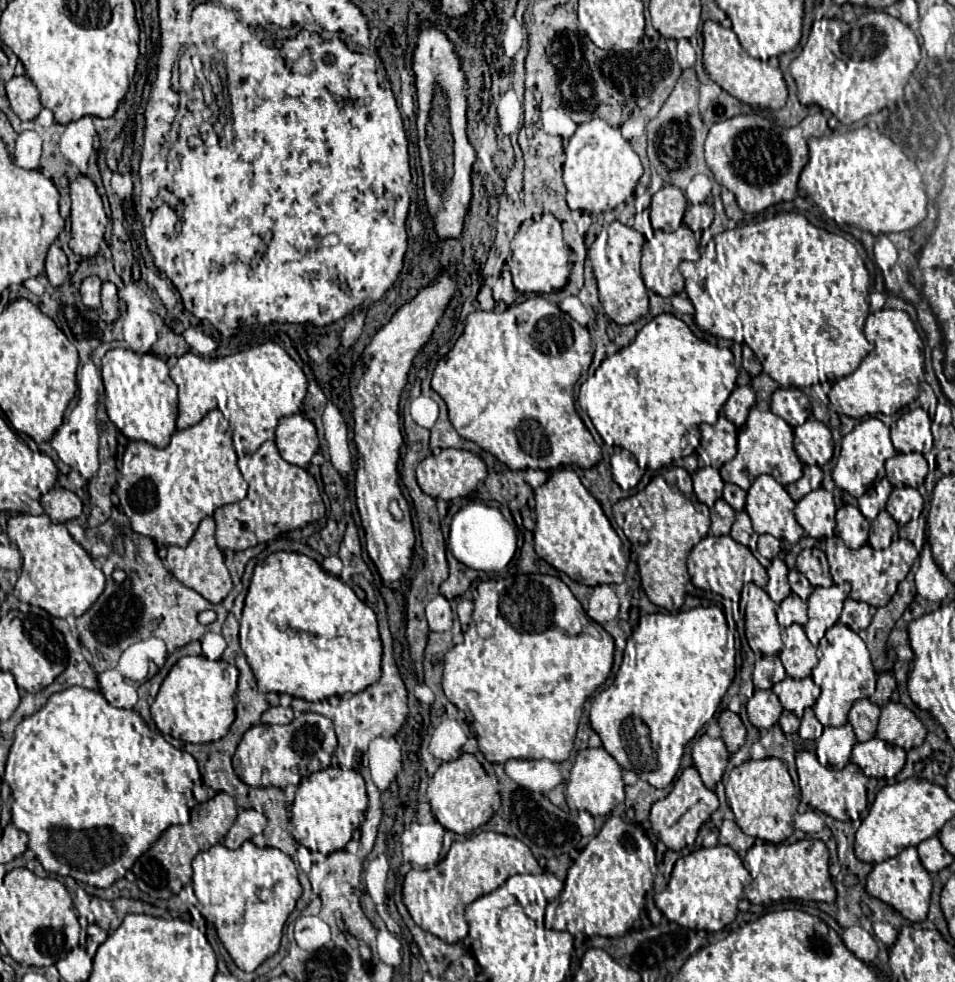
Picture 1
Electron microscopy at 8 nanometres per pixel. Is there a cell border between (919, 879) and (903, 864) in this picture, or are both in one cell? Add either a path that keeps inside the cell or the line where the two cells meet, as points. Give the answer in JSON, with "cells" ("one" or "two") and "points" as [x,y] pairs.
{"cells":"one","points":[[911,874]]}

